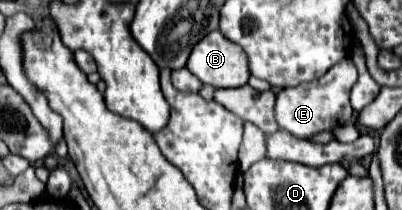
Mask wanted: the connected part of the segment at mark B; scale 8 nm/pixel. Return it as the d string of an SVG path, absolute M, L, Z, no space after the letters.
M211 31L193 47L187 69L213 87L241 87L251 75L243 49L225 39L221 31Z

